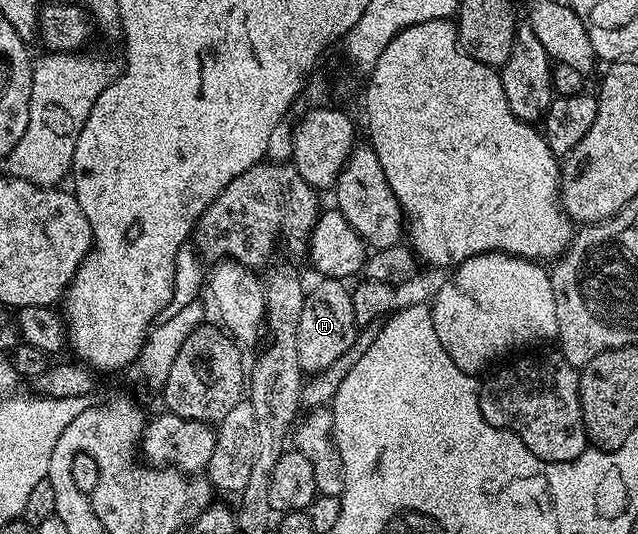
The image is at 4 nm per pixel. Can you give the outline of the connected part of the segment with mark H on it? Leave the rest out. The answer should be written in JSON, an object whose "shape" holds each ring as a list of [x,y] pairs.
{"shape":[[[323,279],[318,283],[320,285],[303,298],[301,323],[297,327],[299,366],[307,375],[324,373],[333,367],[333,363],[352,347],[357,332],[351,289],[343,286],[346,284],[339,279]]]}

